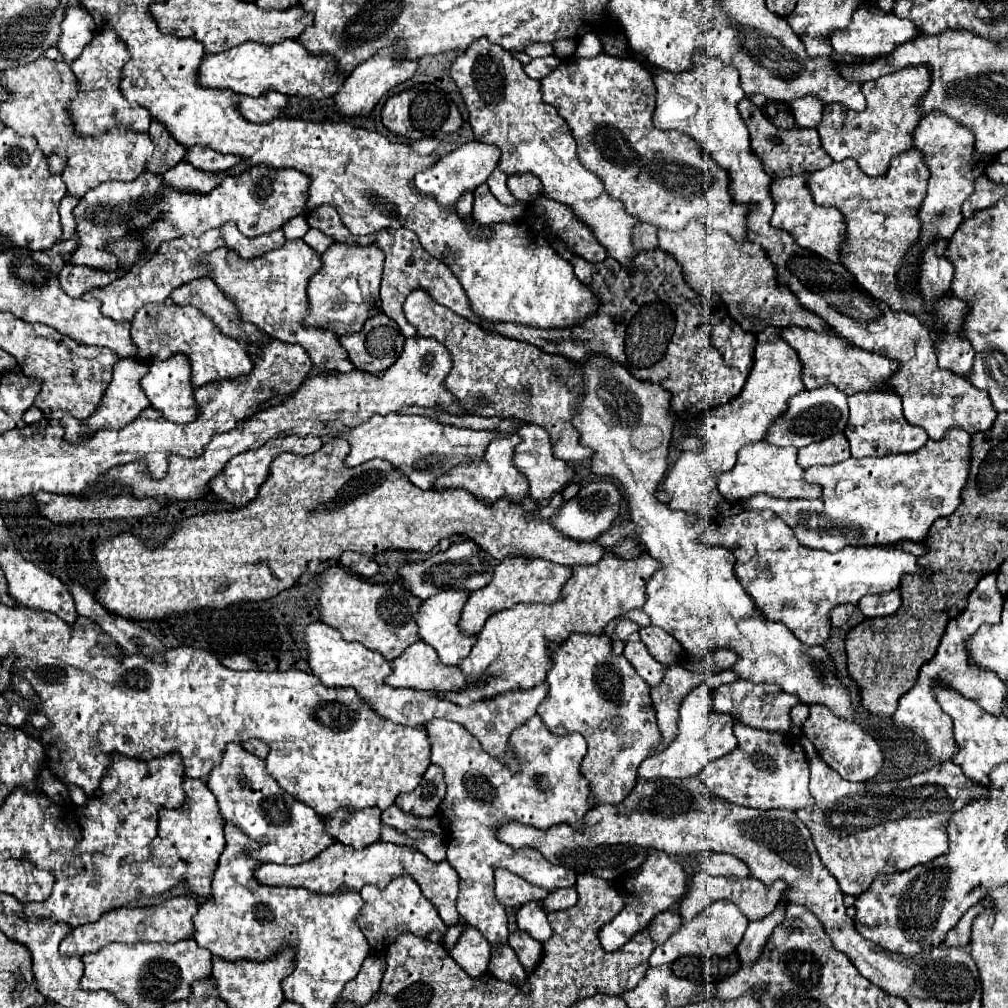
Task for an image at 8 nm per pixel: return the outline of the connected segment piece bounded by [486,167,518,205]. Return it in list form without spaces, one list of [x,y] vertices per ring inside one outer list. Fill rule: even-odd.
[[[494,169],[492,171],[492,175],[488,177],[488,187],[490,187],[490,191],[492,191],[492,195],[502,203],[502,205],[516,205],[518,203],[518,199],[510,193],[510,189],[506,187],[506,173],[502,171],[502,169]]]

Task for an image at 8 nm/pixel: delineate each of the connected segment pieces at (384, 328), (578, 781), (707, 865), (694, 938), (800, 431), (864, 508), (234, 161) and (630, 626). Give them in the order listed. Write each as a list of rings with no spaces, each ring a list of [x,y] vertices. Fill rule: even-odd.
[[[378,313],[370,317],[358,333],[342,335],[340,345],[348,351],[348,359],[356,369],[382,373],[402,353],[404,335],[390,317]]]
[[[534,715],[510,737],[510,749],[522,767],[520,773],[512,773],[500,759],[492,759],[478,739],[462,725],[448,719],[434,719],[426,729],[432,741],[432,763],[444,769],[444,783],[448,787],[438,811],[440,817],[450,821],[444,839],[448,845],[448,861],[460,877],[456,909],[460,917],[478,929],[490,943],[504,945],[508,941],[506,911],[494,897],[494,871],[498,867],[506,867],[520,877],[532,877],[532,883],[548,891],[574,887],[576,875],[544,861],[534,849],[512,853],[512,847],[506,847],[496,839],[496,827],[508,819],[516,819],[538,829],[566,823],[582,831],[586,827],[584,817],[596,803],[590,799],[590,785],[580,773],[586,741],[576,733],[566,737],[552,735],[540,717]]]
[[[712,853],[704,861],[704,871],[712,877],[728,877],[728,879],[746,879],[752,875],[744,861],[728,853]]]
[[[716,901],[712,907],[704,909],[698,917],[694,917],[688,923],[682,923],[678,933],[674,933],[666,943],[662,943],[652,955],[650,955],[650,967],[658,965],[670,965],[680,957],[686,955],[706,955],[706,957],[728,957],[730,953],[736,951],[736,947],[742,941],[742,935],[748,927],[748,919],[744,913],[736,911],[736,905],[730,901]]]
[[[814,389],[814,391],[802,391],[794,395],[794,403],[790,403],[788,411],[776,419],[776,423],[770,425],[768,433],[764,435],[764,441],[770,445],[780,447],[806,447],[816,441],[824,441],[836,433],[842,433],[848,421],[848,397],[840,393],[838,389]]]
[[[950,429],[944,435],[944,439],[940,441],[928,439],[914,453],[876,459],[850,457],[844,461],[844,471],[840,469],[840,473],[830,467],[812,467],[828,469],[828,481],[826,479],[816,481],[824,485],[822,499],[780,501],[760,495],[752,497],[752,501],[746,501],[746,505],[776,511],[776,515],[780,515],[788,523],[788,527],[794,531],[802,545],[828,549],[832,553],[844,549],[846,545],[866,547],[896,541],[920,543],[936,519],[948,517],[958,509],[962,501],[960,491],[968,481],[972,461],[970,443],[972,443],[970,433],[962,429]],[[842,489],[844,495],[838,493]],[[838,525],[844,525],[842,531]]]
[[[190,147],[186,153],[186,161],[196,169],[204,169],[206,173],[222,173],[236,167],[242,159],[234,155],[222,155],[208,147]]]
[[[620,619],[620,621],[616,623],[616,635],[612,637],[612,641],[616,641],[616,639],[628,641],[628,639],[630,639],[630,635],[632,635],[632,633],[636,633],[638,629],[640,629],[640,625],[638,625],[638,623],[634,623],[634,621],[630,621],[630,619]]]

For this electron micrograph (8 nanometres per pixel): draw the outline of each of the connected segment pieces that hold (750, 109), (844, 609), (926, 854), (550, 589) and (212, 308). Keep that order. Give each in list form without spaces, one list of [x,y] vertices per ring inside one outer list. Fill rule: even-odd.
[[[744,97],[738,105],[740,115],[750,131],[750,143],[752,143],[752,153],[762,161],[764,171],[770,177],[786,177],[786,175],[800,175],[800,173],[814,173],[818,169],[824,169],[832,165],[832,157],[824,151],[818,131],[816,129],[778,129],[774,127],[767,117],[762,115],[762,111],[748,99]]]
[[[838,605],[836,609],[830,611],[830,623],[834,629],[842,627],[850,619],[850,609],[852,609],[850,605]]]
[[[812,757],[808,765],[810,793],[816,805],[800,809],[796,815],[808,825],[818,855],[836,877],[842,893],[854,897],[868,891],[878,873],[906,871],[944,855],[948,851],[946,825],[952,813],[984,793],[984,787],[968,779],[952,761],[894,783],[844,781],[820,757]]]
[[[506,557],[494,571],[494,579],[488,587],[472,591],[468,603],[464,605],[460,629],[464,633],[480,633],[486,619],[498,611],[514,607],[516,603],[554,603],[560,599],[564,583],[570,579],[572,569],[550,563],[546,559],[530,559],[530,557]]]
[[[202,277],[196,281],[188,281],[186,285],[176,287],[170,293],[172,301],[176,305],[194,305],[204,315],[208,315],[222,333],[232,335],[234,339],[240,339],[244,343],[262,343],[268,341],[266,335],[256,329],[256,325],[246,323],[238,317],[236,307],[232,301],[228,301],[222,291],[216,287],[216,283],[210,277]]]

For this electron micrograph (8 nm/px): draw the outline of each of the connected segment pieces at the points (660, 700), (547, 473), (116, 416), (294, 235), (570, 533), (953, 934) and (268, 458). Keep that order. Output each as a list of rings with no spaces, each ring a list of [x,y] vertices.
[[[670,665],[666,671],[664,681],[658,687],[650,689],[650,697],[656,707],[656,719],[658,719],[658,729],[662,733],[660,745],[654,749],[656,753],[664,751],[678,735],[678,709],[682,699],[698,685],[710,683],[710,687],[720,687],[726,683],[738,681],[740,675],[734,671],[724,671],[720,675],[700,675],[684,669],[682,665]]]
[[[522,423],[514,433],[520,437],[520,443],[514,449],[514,467],[528,479],[530,497],[536,501],[542,501],[542,499],[550,499],[554,493],[562,491],[574,477],[574,469],[566,461],[560,461],[552,455],[548,433],[542,427],[536,427],[530,423]]]
[[[118,359],[118,363],[114,365],[114,375],[112,375],[112,381],[102,397],[102,403],[100,403],[100,409],[88,417],[88,419],[74,419],[74,417],[64,417],[64,427],[66,427],[66,439],[72,441],[72,443],[78,443],[80,441],[80,431],[86,431],[86,433],[94,433],[102,427],[114,427],[114,429],[120,429],[128,423],[132,423],[140,411],[148,409],[150,407],[150,401],[148,397],[144,395],[142,387],[140,387],[140,379],[148,373],[148,365],[142,363],[142,361],[130,361],[130,359]]]
[[[304,215],[294,217],[294,219],[290,219],[290,221],[286,221],[282,225],[282,231],[284,231],[284,237],[286,239],[302,239],[308,229],[310,229],[310,225],[306,223],[306,217]]]
[[[596,481],[596,483],[590,483],[590,485],[582,487],[580,493],[572,501],[564,503],[560,513],[554,515],[550,521],[560,533],[564,533],[570,539],[592,541],[592,539],[600,537],[604,531],[608,531],[612,527],[612,521],[620,513],[620,501],[622,501],[622,495],[620,495],[620,491],[614,483]]]
[[[980,901],[978,905],[974,905],[972,909],[966,911],[966,915],[958,921],[958,925],[946,935],[946,941],[944,943],[948,947],[966,947],[970,943],[970,925],[982,913],[984,905],[986,905],[986,901]]]
[[[286,435],[286,437],[276,437],[268,443],[264,443],[262,447],[258,447],[256,451],[246,451],[240,453],[236,457],[230,459],[230,463],[218,473],[216,479],[210,481],[210,491],[216,493],[220,499],[224,499],[226,503],[232,503],[234,507],[244,507],[248,505],[256,495],[260,485],[268,479],[270,475],[270,463],[286,451],[292,451],[296,455],[310,455],[314,451],[318,451],[322,447],[322,439],[314,437],[314,435],[306,435],[306,437],[298,437],[298,435]]]

